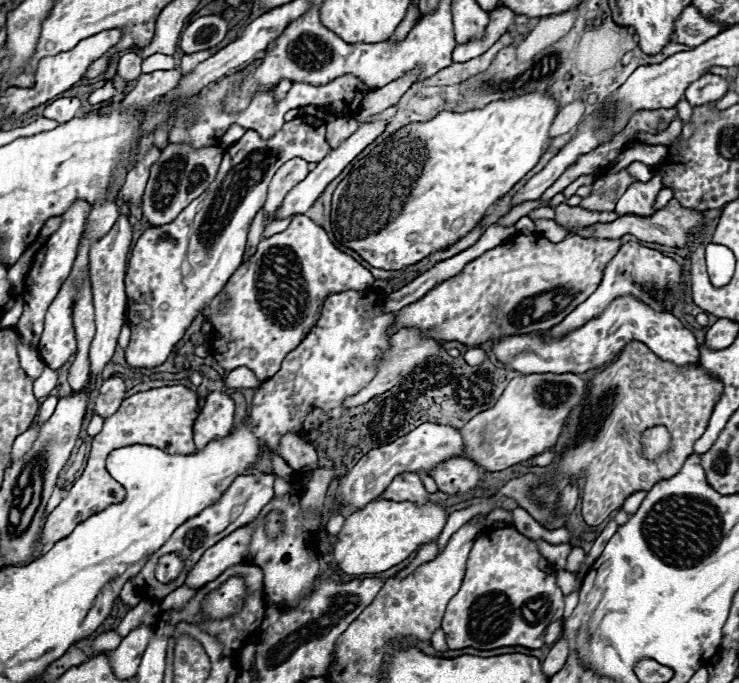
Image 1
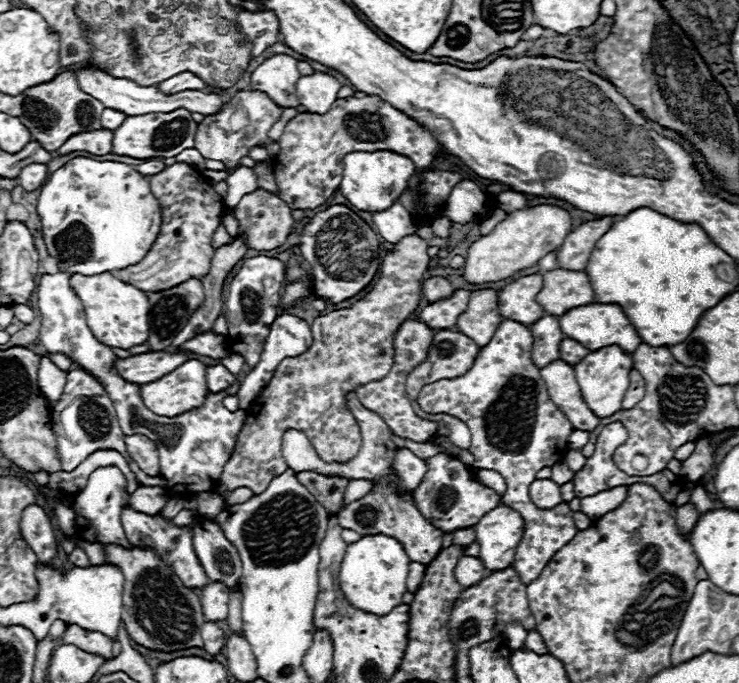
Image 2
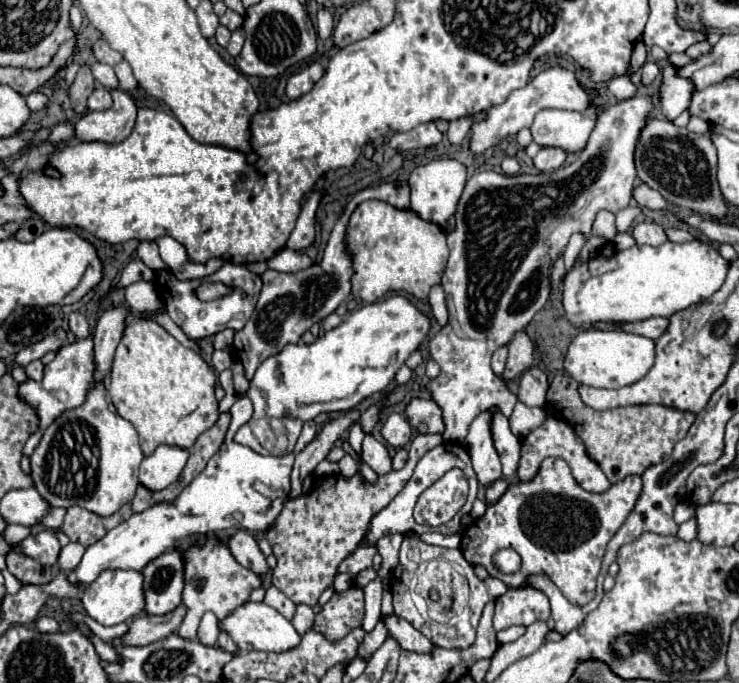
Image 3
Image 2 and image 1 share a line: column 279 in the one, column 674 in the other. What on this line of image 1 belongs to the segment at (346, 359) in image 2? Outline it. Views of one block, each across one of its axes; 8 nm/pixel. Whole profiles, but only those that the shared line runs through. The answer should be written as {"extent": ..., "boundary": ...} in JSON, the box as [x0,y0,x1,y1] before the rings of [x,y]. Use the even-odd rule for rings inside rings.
{"extent":[558,342,722,526],"boundary":[[[630,342],[624,352],[606,366],[604,372],[594,374],[590,388],[588,388],[588,404],[584,402],[578,408],[580,414],[580,430],[576,436],[576,442],[570,450],[564,452],[558,472],[572,478],[582,480],[582,504],[584,504],[584,520],[590,526],[602,524],[606,518],[610,518],[612,512],[620,510],[624,500],[632,492],[650,490],[656,480],[666,480],[668,476],[674,476],[684,466],[684,460],[694,454],[694,442],[704,434],[710,414],[714,410],[714,404],[718,402],[722,394],[722,384],[712,378],[700,364],[688,364],[688,366],[676,366],[672,362],[664,362],[656,358],[642,342]],[[654,426],[666,426],[670,432],[670,450],[666,454],[660,454],[656,460],[646,460],[642,454],[642,432]]]}

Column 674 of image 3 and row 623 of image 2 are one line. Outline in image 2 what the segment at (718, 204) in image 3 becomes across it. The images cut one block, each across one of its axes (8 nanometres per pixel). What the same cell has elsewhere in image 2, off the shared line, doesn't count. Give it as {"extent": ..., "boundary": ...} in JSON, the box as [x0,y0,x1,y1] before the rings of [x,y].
{"extent":[104,544,206,652],"boundary":[[[116,544],[104,546],[108,564],[118,566],[124,572],[124,596],[122,596],[122,620],[128,636],[150,650],[174,652],[186,648],[204,648],[200,630],[206,622],[200,606],[200,598],[194,590],[186,588],[178,576],[152,552],[142,548],[122,548]]]}

